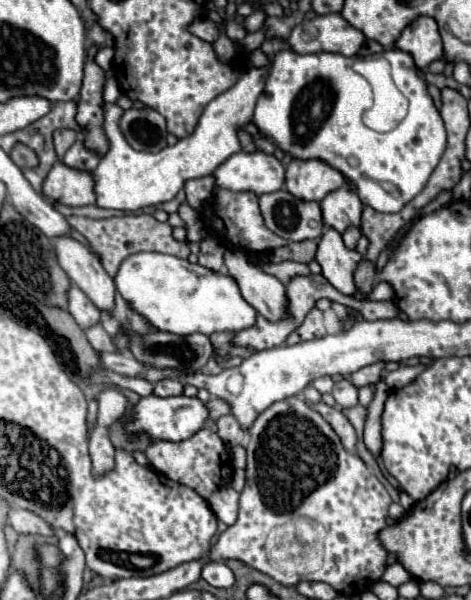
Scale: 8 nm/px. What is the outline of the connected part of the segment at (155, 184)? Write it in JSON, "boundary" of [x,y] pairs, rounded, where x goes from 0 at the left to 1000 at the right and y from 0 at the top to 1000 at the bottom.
{"boundary":[[[575,105],[563,112],[537,112],[520,118],[503,138],[456,162],[423,195],[423,205],[406,225],[393,232],[380,232],[367,245],[342,248],[342,255],[312,255],[312,252],[287,252],[261,228],[253,215],[253,195],[261,192],[261,182],[244,172],[219,172],[219,215],[231,235],[227,258],[214,262],[206,282],[202,282],[202,322],[206,335],[202,342],[227,345],[227,348],[261,348],[261,352],[291,352],[299,345],[338,342],[350,335],[363,335],[380,315],[389,315],[389,305],[397,298],[418,298],[452,288],[473,268],[482,268],[490,258],[512,252],[507,238],[507,215],[520,215],[529,205],[537,205],[537,185],[546,162],[554,158],[563,135],[571,128]]]}

